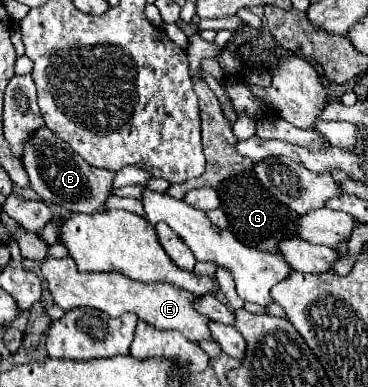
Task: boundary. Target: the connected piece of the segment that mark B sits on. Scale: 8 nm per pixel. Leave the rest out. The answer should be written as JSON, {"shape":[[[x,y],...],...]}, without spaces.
{"shape":[[[46,126],[40,128],[28,140],[28,146],[24,146],[24,166],[30,178],[30,186],[36,190],[36,194],[44,198],[44,202],[64,212],[82,212],[82,214],[102,212],[108,196],[112,196],[114,172],[90,166]]]}

